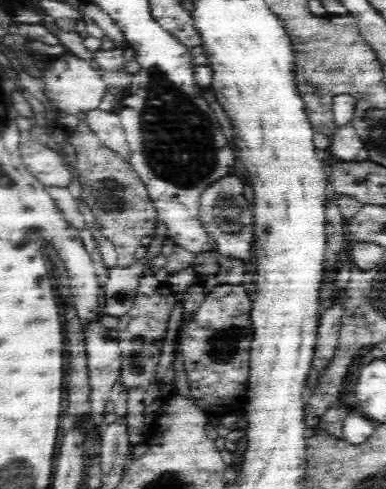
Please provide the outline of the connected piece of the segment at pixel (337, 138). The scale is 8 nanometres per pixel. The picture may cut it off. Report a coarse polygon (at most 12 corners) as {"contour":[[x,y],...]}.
{"contour":[[353,123],[331,137],[331,155],[339,161],[369,161]]}

